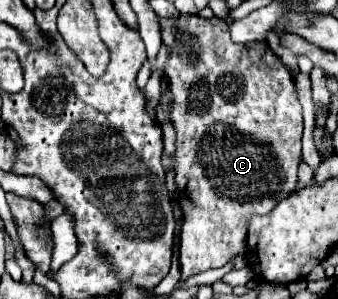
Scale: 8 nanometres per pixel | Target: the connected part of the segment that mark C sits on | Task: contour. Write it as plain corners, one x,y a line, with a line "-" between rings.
179,16
179,18
159,18
163,28
163,42
171,46
171,56
165,64
165,76
169,78
169,86
173,92
173,110
171,120
177,130
177,152
175,152
175,184
177,184
177,204
183,210
183,224
179,234
179,262
181,262
181,274
183,280
205,272
209,268
221,268
225,266
233,256
245,254
245,220
251,214
269,214
281,200
291,196
297,190
297,168
301,162
301,134
303,134
303,116
301,116
301,104
297,100
295,92
295,76
291,68
265,44
265,42
253,42
253,44
235,44
229,38
227,22
221,18
195,18
195,16

